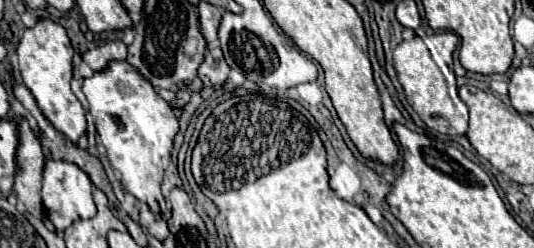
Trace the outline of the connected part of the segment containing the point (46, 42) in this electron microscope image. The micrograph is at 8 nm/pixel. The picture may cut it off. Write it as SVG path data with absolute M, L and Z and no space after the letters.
M40 18L34 28L26 28L20 44L16 48L18 52L18 64L20 74L26 84L26 88L34 94L42 114L72 142L78 142L78 138L84 134L87 128L84 108L80 100L74 96L70 88L72 80L72 46L66 36L66 30L62 24L52 22L50 18Z

